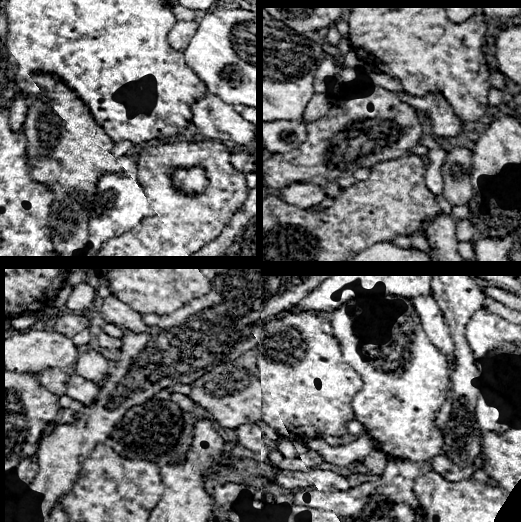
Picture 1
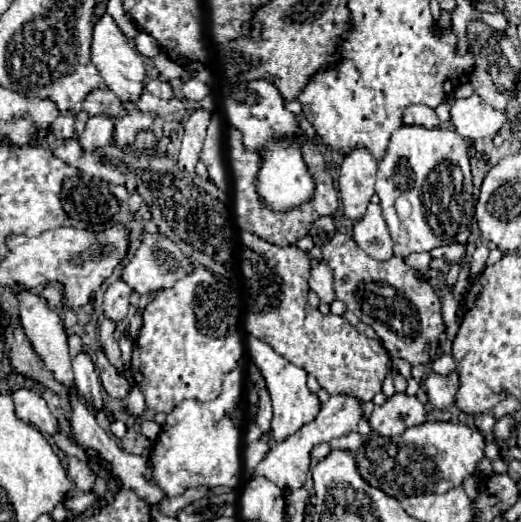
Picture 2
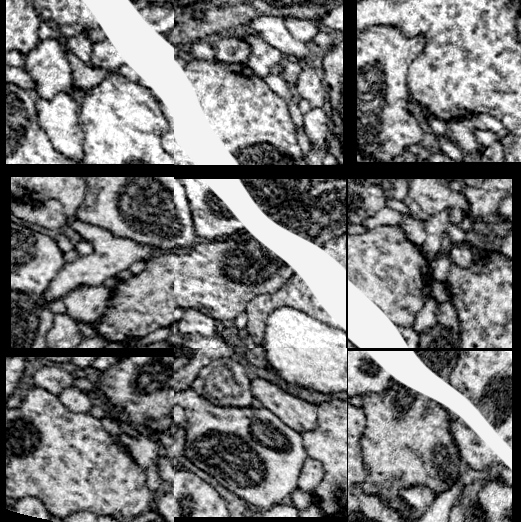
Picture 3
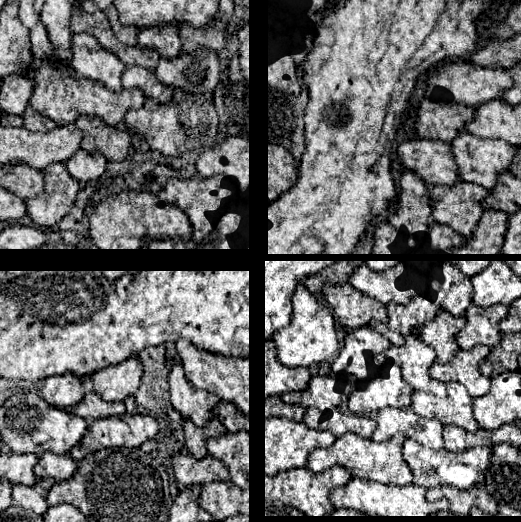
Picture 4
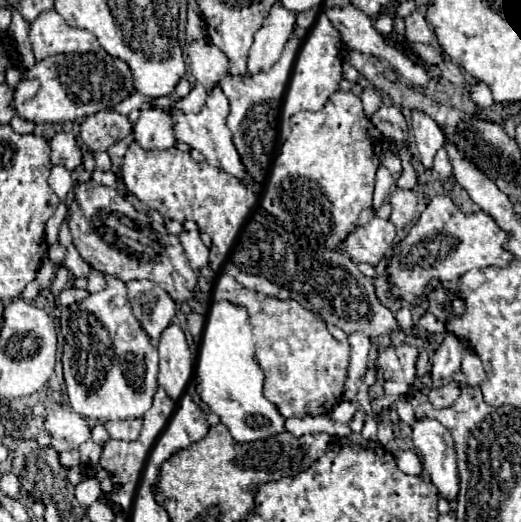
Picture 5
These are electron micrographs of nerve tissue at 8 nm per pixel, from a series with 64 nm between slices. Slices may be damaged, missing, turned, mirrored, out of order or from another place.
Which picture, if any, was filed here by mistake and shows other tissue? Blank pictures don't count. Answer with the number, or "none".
4

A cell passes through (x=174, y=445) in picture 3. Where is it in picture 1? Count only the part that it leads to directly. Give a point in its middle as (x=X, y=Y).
(x=328, y=70)

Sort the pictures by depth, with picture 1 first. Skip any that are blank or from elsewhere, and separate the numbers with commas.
1, 2, 5, 3

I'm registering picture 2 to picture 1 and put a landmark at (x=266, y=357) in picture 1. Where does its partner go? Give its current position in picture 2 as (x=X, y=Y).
(x=197, y=304)

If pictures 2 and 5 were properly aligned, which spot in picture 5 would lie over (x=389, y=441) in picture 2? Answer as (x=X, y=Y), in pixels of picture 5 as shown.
(x=111, y=99)

